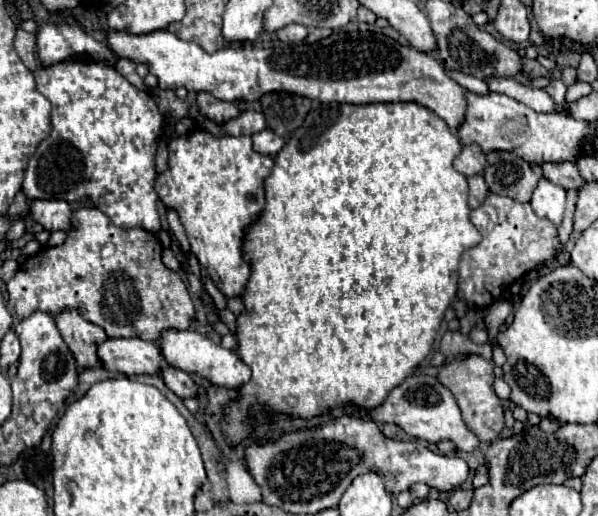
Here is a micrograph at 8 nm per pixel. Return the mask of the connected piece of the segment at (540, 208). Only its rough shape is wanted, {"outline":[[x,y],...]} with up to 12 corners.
{"outline":[[538,180],[530,204],[540,218],[560,224],[564,188]]}

